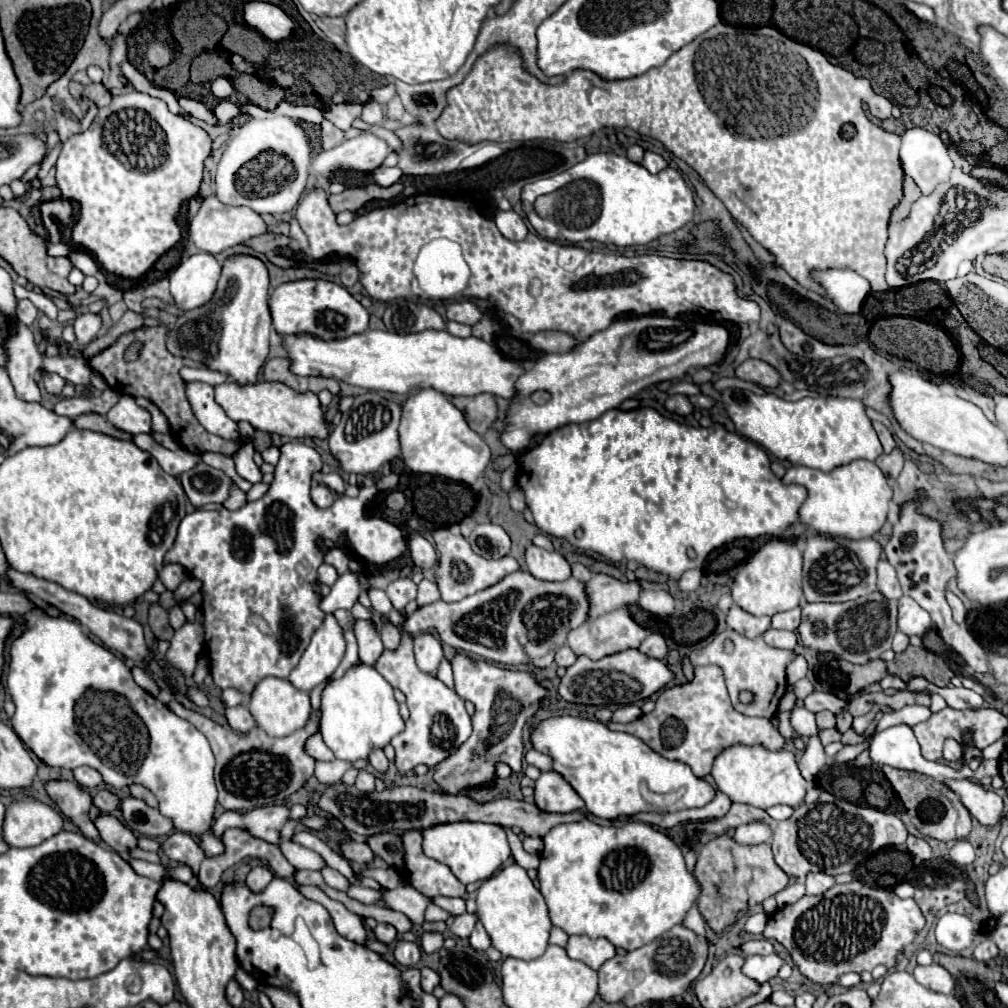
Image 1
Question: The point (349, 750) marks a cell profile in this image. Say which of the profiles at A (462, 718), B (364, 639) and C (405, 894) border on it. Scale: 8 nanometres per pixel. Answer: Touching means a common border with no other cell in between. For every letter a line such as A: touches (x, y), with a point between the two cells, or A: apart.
A: touches (383, 677)
B: touches (367, 664)
C: apart

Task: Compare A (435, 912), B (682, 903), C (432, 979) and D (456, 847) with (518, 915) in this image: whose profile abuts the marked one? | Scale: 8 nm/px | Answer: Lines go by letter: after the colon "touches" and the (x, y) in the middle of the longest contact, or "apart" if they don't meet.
A: apart
B: touches (546, 906)
C: apart
D: touches (494, 873)

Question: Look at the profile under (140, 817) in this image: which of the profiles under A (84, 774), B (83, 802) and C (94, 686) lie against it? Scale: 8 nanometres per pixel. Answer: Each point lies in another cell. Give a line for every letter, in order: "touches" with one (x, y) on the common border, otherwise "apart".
A: apart
B: apart
C: touches (168, 817)

